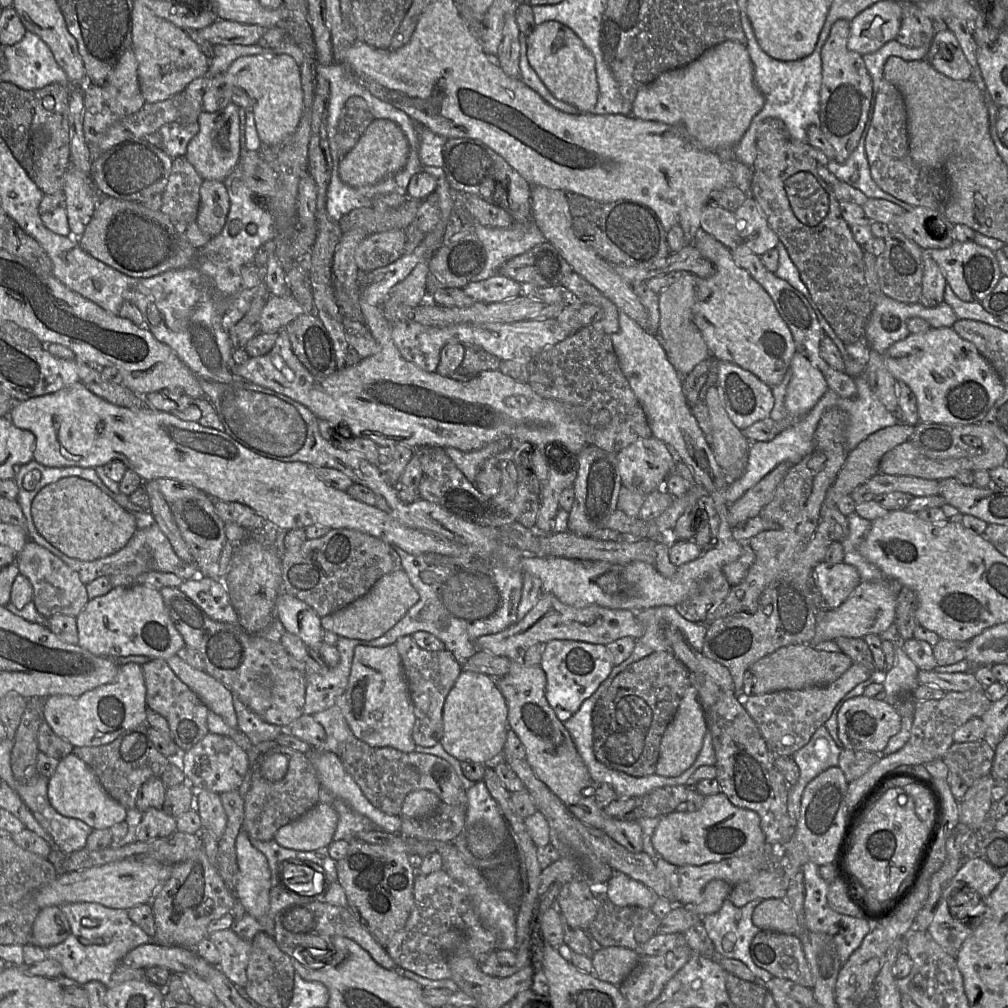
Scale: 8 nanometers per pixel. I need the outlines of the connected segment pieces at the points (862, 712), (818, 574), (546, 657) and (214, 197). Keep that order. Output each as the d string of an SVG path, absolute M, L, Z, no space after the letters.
M856 696L846 700L838 711L838 738L845 749L881 753L889 739L900 731L901 719L888 702Z
M820 562L814 568L816 585L826 606L836 609L852 594L861 582L856 567L845 562Z
M551 640L543 647L540 667L546 675L546 699L558 719L564 723L608 677L613 663L605 645L575 640Z
M204 180L201 183L196 223L200 230L215 237L223 230L230 202L223 181Z

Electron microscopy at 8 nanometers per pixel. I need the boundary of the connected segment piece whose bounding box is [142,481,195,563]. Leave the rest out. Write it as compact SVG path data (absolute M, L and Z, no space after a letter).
M144 481L142 485L150 499L151 514L155 523L168 538L175 554L185 563L195 563L194 556L174 521L170 504L164 499L155 484L156 481Z

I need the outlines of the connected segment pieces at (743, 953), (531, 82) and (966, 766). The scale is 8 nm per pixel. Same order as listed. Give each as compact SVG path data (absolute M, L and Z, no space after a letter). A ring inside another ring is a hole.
M727 898L717 913L702 917L702 923L718 957L742 962L755 977L767 982L773 976L757 967L749 952L753 938L760 931L753 925L751 916L753 910L761 902L761 899L755 899L738 908ZM728 933L735 935L733 948L729 951L725 950L722 945L722 940Z
M522 43L522 50L520 50L519 67L520 78L522 81L528 87L538 93L548 104L570 115L582 114L582 112L575 106L555 98L548 90L548 88L544 85L540 77L537 75L529 63L527 57L527 43Z
M985 740L954 742L943 757L951 773L959 775L968 787L991 774L995 748Z

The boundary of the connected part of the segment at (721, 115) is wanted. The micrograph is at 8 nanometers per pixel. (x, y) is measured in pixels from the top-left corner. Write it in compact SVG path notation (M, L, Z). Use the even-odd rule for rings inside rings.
M728 40L682 68L670 70L637 92L632 116L641 120L681 125L702 148L717 152L737 144L765 99L754 82L754 69L747 48Z

